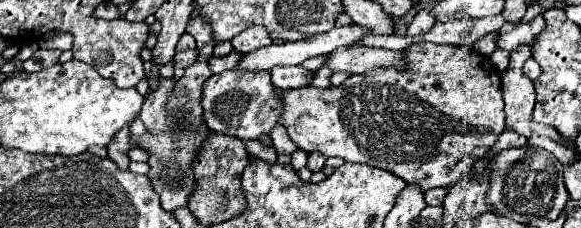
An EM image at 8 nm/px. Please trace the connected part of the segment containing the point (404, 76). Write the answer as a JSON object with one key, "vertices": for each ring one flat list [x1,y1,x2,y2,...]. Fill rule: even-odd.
{"vertices":[[423,41,423,43,409,45,407,49,403,49,403,53,405,53,405,61,409,61,409,69,403,69,403,71,399,71,399,69,371,69,371,71,365,71,361,75,351,75,339,87,315,89,315,87,307,85,307,87,291,89,291,91,281,91,283,103,285,103,285,113,281,115,279,123,285,125,293,143,307,153,319,151,325,157,341,157,349,163,367,163,367,165,373,165,373,167,385,169,385,171,401,177,407,185,413,185,413,183,419,185,419,189,423,193,429,191,429,189,435,189,435,187,455,185,469,171,469,161,473,161,473,157,469,157,469,153,473,153,475,147,493,147,497,143,499,135,505,129,505,103,503,103,503,91,501,91,501,73,497,69,493,69,493,63,487,57,479,55,471,47,437,45,437,43]]}

